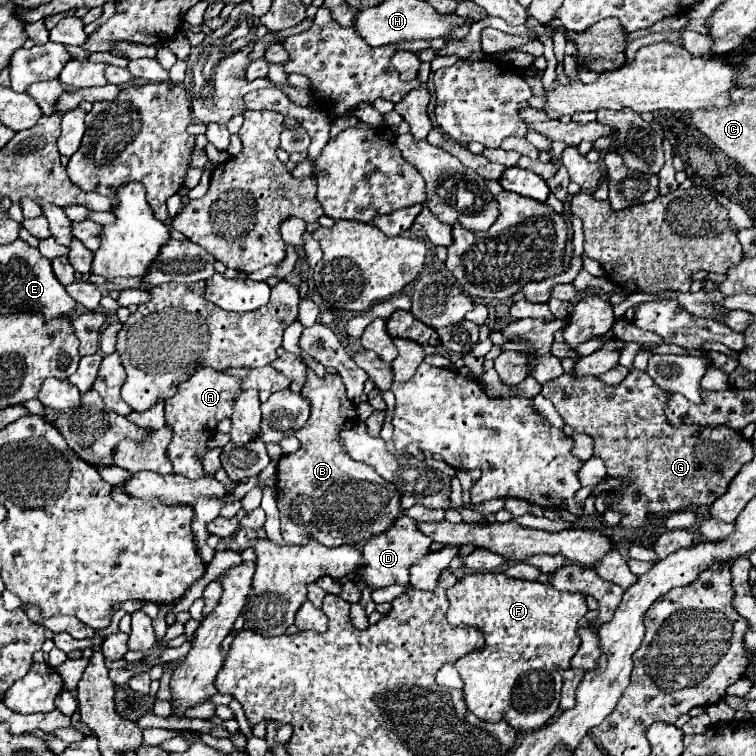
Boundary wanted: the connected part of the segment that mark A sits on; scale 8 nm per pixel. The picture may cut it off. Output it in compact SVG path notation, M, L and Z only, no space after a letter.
M199 368L189 380L179 384L175 396L165 402L167 424L173 426L173 440L169 444L169 458L177 474L187 478L205 476L203 466L199 462L199 454L205 454L205 442L211 438L211 430L215 434L217 422L221 418L231 416L231 402L241 392L239 378L229 376L225 372L217 372L213 368Z

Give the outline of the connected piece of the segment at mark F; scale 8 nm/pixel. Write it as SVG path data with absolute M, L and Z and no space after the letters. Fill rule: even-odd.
M485 572L485 574L467 574L453 588L447 590L449 610L447 620L451 626L477 626L485 634L487 646L481 652L471 652L461 658L455 666L465 682L465 702L471 712L481 720L497 722L507 720L515 730L529 732L545 726L559 710L561 700L561 670L569 668L571 658L579 648L577 622L587 614L587 602L583 594L559 592L553 586L545 586L529 580L507 578L505 574Z

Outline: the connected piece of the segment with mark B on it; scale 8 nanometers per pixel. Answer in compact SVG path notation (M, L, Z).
M307 370L307 384L301 394L311 400L311 416L307 424L295 432L301 448L293 454L281 456L277 466L277 506L281 512L281 534L285 544L307 544L307 540L315 536L319 544L335 548L343 544L361 544L379 532L387 532L401 510L399 492L391 482L373 474L371 466L355 462L343 452L339 434L355 422L357 412L355 404L345 394L341 376L327 374L325 378L317 378L311 370Z

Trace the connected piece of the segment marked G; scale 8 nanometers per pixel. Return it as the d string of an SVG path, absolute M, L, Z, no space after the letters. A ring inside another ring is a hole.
M633 370L629 376L617 386L607 386L595 376L575 378L573 374L563 374L557 380L543 384L543 396L549 398L565 424L573 426L575 432L589 434L595 440L595 456L601 458L607 466L607 474L613 478L621 478L631 482L629 486L617 488L621 498L613 504L613 510L623 512L621 526L625 528L643 528L651 522L665 518L667 514L685 510L685 508L699 508L711 506L719 496L725 494L729 482L735 478L741 466L745 466L753 458L753 448L739 432L733 432L727 426L719 428L701 428L701 426L671 426L663 416L667 398L665 392L653 384L647 372Z

